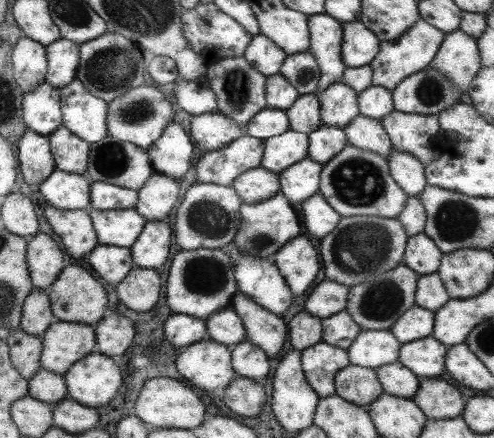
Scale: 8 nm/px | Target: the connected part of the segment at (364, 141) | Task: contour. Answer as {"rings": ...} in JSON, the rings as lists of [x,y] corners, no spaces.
{"rings":[[[358,115],[342,129],[348,145],[376,153],[385,159],[390,155],[391,142],[379,121]]]}

